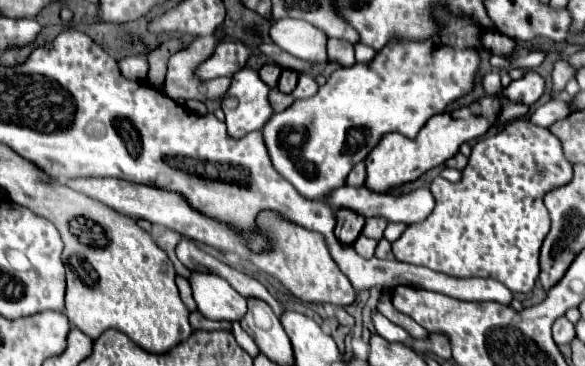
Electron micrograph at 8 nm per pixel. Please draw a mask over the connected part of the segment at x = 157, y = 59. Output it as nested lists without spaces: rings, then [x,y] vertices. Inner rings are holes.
[[[170,38],[170,40],[162,42],[156,50],[150,52],[150,56],[148,56],[148,64],[150,64],[148,80],[150,80],[152,84],[160,84],[160,82],[164,82],[168,58],[170,58],[174,52],[178,52],[180,48],[184,48],[182,38]]]

